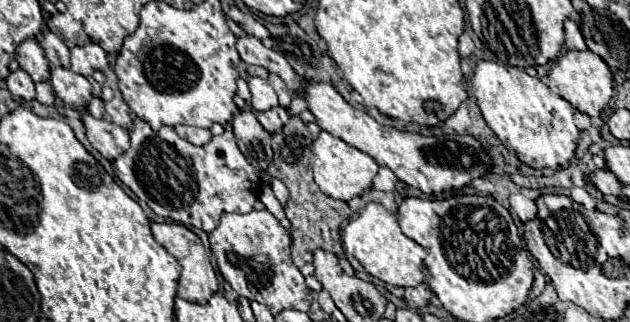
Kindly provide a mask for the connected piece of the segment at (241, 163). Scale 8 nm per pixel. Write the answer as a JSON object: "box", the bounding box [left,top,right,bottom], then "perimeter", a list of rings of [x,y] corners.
{"box":[113,117,261,233],"perimeter":[[[135,117],[129,129],[131,147],[113,161],[113,171],[139,201],[145,201],[159,217],[197,227],[211,233],[225,213],[251,213],[261,189],[261,171],[255,169],[239,151],[233,131],[213,137],[207,145],[191,145],[173,127],[153,131],[143,119]]]}

